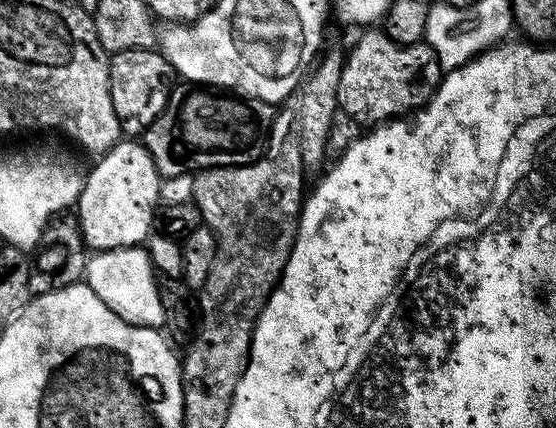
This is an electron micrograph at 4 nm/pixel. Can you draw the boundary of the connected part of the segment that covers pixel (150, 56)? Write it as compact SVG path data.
M135 48L114 53L110 56L109 80L112 83L112 104L115 111L123 122L126 130L137 131L141 127L150 128L154 120L160 118L161 112L166 107L171 90L170 83L167 83L168 75L171 75L171 68L166 62L164 55L160 52L146 48Z

